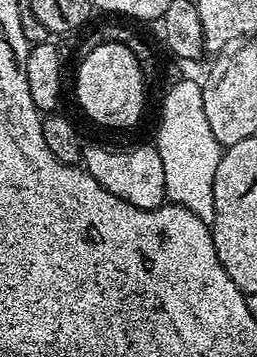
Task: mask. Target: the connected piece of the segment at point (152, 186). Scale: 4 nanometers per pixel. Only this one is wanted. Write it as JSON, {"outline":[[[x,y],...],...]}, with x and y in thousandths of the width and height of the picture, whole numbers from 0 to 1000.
{"outline":[[[339,398],[323,406],[315,459],[424,543],[455,543],[455,555],[518,577],[623,583],[650,560],[642,465],[626,465],[626,431],[584,401],[541,403],[529,415],[412,415],[401,403]]]}

